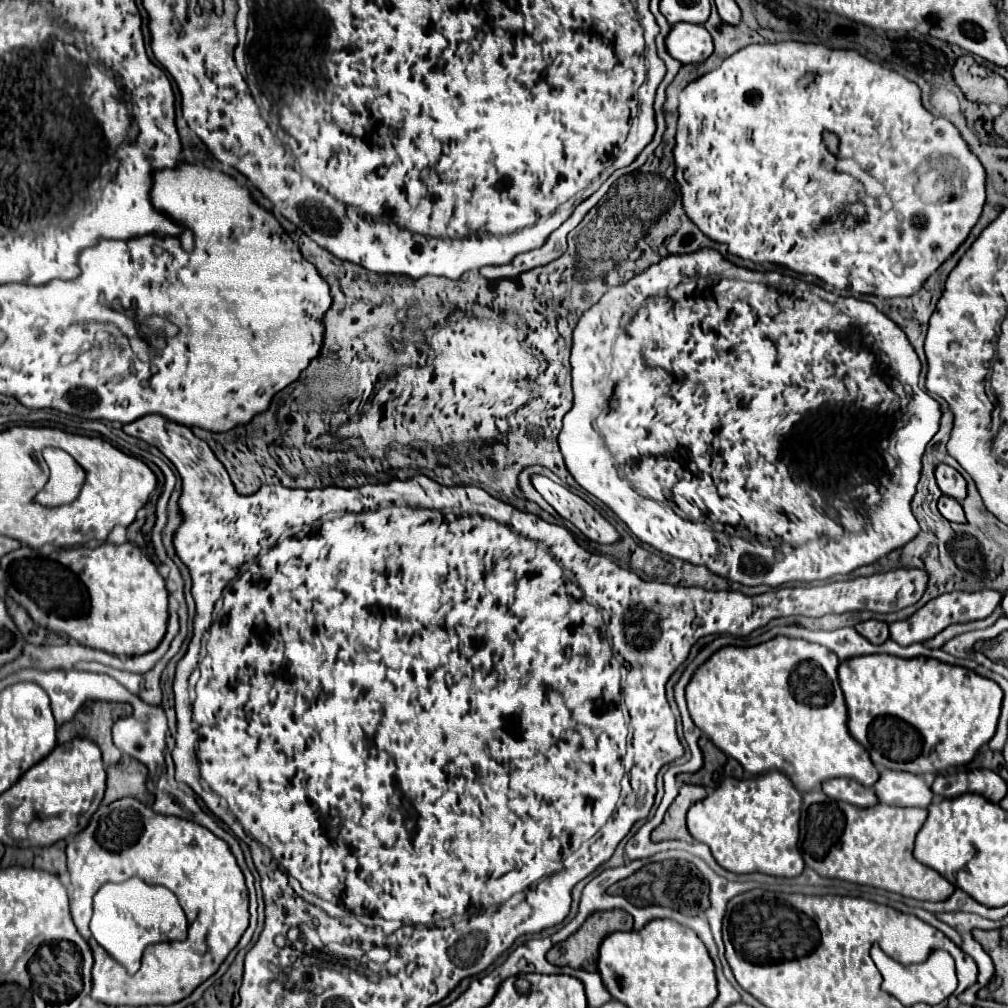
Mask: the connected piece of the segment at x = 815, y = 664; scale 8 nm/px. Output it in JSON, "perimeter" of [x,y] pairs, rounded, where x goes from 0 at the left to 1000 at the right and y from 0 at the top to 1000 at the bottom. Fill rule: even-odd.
{"perimeter":[[[768,632],[750,642],[716,642],[688,668],[681,682],[685,711],[714,745],[728,751],[744,769],[764,763],[776,765],[796,787],[813,781],[825,771],[841,771],[857,781],[865,781],[873,767],[863,755],[861,745],[841,729],[839,697],[831,680],[831,658],[825,646],[798,634]]]}

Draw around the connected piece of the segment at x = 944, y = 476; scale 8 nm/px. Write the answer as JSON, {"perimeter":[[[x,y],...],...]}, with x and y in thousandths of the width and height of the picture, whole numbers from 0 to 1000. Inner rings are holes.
{"perimeter":[[[931,461],[929,463],[929,479],[933,483],[933,487],[948,497],[954,497],[958,493],[958,477],[956,473],[940,461]]]}

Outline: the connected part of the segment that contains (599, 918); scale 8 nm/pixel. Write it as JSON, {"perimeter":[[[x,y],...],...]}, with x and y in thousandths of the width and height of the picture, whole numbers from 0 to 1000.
{"perimeter":[[[617,902],[587,906],[571,928],[544,943],[544,953],[554,959],[591,963],[597,932],[609,924],[625,924],[627,916],[627,910]]]}

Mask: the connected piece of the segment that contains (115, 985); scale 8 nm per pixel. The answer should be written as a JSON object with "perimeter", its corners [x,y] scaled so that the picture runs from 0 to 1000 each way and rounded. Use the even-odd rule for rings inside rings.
{"perimeter":[[[133,791],[117,793],[109,799],[99,799],[97,805],[91,809],[91,814],[83,824],[67,832],[65,840],[67,848],[67,866],[73,878],[73,886],[69,892],[69,906],[71,914],[77,922],[77,926],[89,934],[89,939],[93,943],[93,959],[91,959],[91,985],[89,989],[93,993],[101,993],[105,997],[169,997],[175,993],[181,993],[187,989],[200,973],[210,969],[216,959],[222,955],[226,945],[236,938],[240,926],[246,920],[246,888],[242,878],[242,868],[228,846],[226,838],[216,832],[212,826],[202,822],[200,818],[194,818],[190,814],[179,813],[179,811],[167,811],[157,809],[143,797],[139,797]],[[137,862],[143,862],[143,874],[147,878],[163,878],[167,880],[179,894],[185,910],[187,910],[187,932],[183,934],[169,934],[169,936],[157,936],[149,938],[143,943],[141,959],[137,965],[127,967],[125,961],[111,951],[103,941],[91,934],[87,916],[91,910],[91,890],[93,886],[105,876],[105,874],[125,874],[127,870],[137,868]]]}

